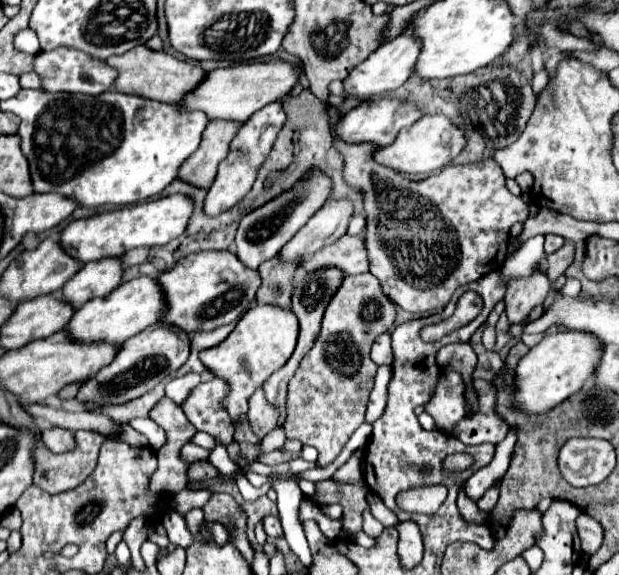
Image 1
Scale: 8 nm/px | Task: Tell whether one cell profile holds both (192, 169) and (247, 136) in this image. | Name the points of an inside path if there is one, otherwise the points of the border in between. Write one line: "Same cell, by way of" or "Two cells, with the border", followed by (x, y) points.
Two cells, with the border (207, 190), (215, 181), (219, 164), (228, 156), (230, 143), (242, 128), (243, 122)

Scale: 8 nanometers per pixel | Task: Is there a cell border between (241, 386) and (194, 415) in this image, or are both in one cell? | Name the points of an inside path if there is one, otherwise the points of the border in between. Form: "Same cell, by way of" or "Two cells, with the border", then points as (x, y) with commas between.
Two cells, with the border (216, 377), (223, 379), (230, 386), (230, 394), (225, 396), (223, 404), (235, 425)

